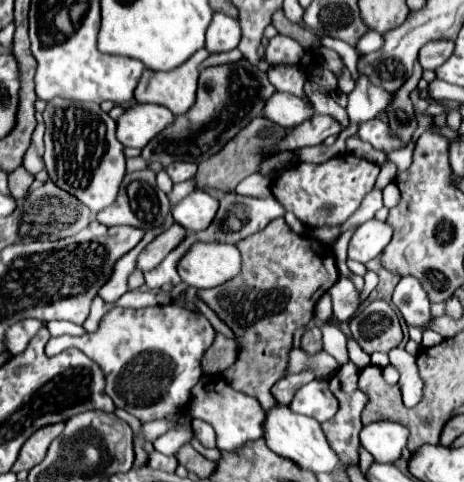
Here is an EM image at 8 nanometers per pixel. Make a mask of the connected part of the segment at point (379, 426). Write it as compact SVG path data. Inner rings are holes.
M380 420L362 428L360 442L376 462L396 462L408 442L408 430L396 422Z

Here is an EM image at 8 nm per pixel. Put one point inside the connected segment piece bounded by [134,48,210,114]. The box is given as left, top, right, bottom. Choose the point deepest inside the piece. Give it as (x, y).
(176, 89)

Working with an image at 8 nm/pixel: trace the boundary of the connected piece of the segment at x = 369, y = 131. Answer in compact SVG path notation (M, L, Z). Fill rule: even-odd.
M372 118L366 120L362 124L358 124L358 132L356 132L362 140L370 142L374 148L382 150L382 152L390 152L390 150L398 150L402 148L400 142L396 142L390 134L388 134L388 124L380 118Z

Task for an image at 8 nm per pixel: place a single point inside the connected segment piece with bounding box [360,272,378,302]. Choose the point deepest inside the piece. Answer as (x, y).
(371, 279)

